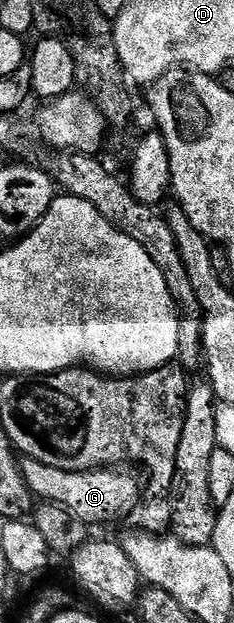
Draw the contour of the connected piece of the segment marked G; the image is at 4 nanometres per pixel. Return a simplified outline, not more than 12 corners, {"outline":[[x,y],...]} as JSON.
{"outline":[[22,457],[41,502],[80,522],[133,509],[143,486],[129,468],[60,470]]}

